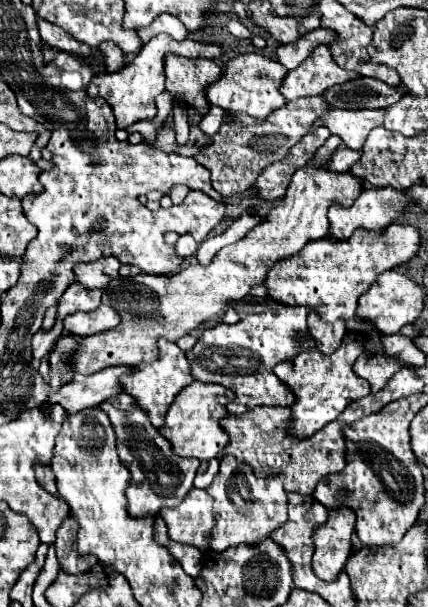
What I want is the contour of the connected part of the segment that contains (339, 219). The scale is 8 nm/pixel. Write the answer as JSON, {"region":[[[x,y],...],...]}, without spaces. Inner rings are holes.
{"region":[[[366,187],[350,209],[340,205],[330,207],[330,237],[348,239],[358,227],[368,231],[382,231],[398,219],[402,209],[412,203],[402,191],[392,187]]]}

